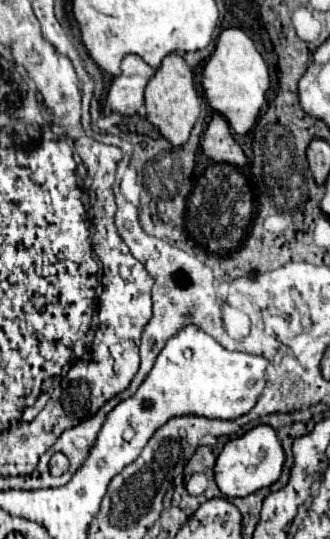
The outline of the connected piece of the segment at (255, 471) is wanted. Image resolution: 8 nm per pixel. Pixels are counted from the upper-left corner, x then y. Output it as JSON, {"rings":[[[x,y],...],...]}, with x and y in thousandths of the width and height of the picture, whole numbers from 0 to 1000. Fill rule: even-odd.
{"rings":[[[776,788],[770,796],[745,800],[733,811],[697,814],[673,840],[655,852],[648,863],[648,885],[655,885],[655,900],[673,911],[673,918],[685,922],[745,922],[794,904],[824,900],[830,892],[842,892],[848,878],[855,878],[855,863],[861,863],[861,837],[855,826],[842,818],[836,800],[818,788]]]}

